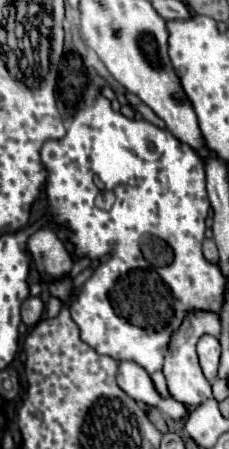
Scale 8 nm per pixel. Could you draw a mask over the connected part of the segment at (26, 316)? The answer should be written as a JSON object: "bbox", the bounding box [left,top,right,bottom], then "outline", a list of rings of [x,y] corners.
{"bbox":[21,298,43,326],"outline":[[[27,298],[23,304],[21,304],[21,320],[27,324],[27,326],[35,326],[39,322],[43,314],[43,300],[41,298]]]}

